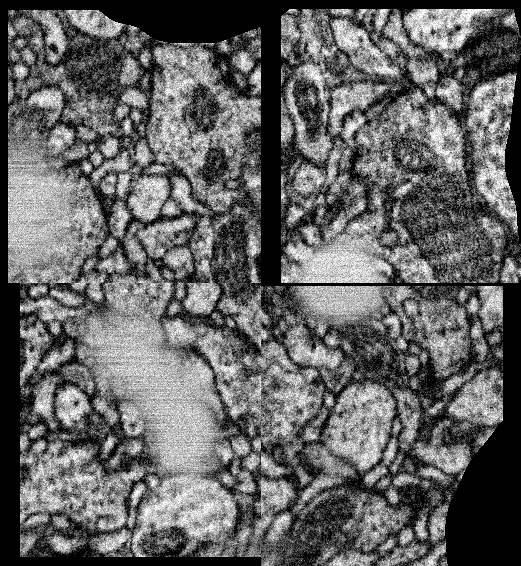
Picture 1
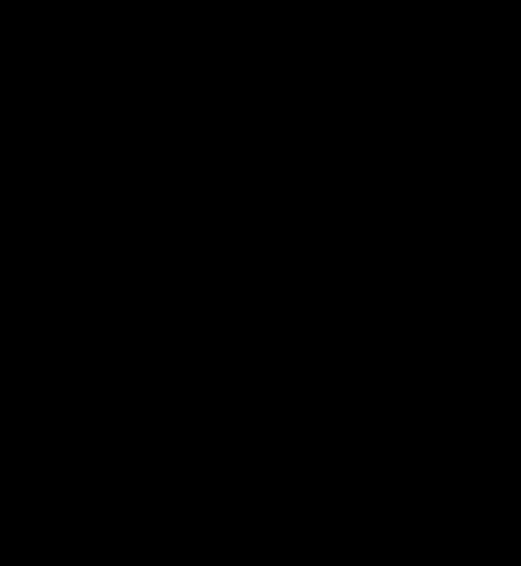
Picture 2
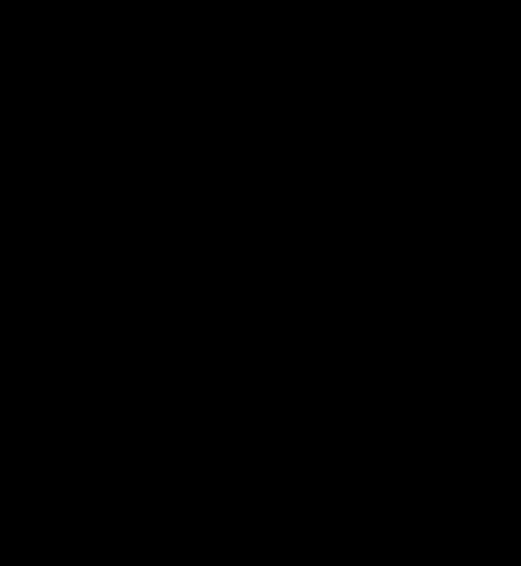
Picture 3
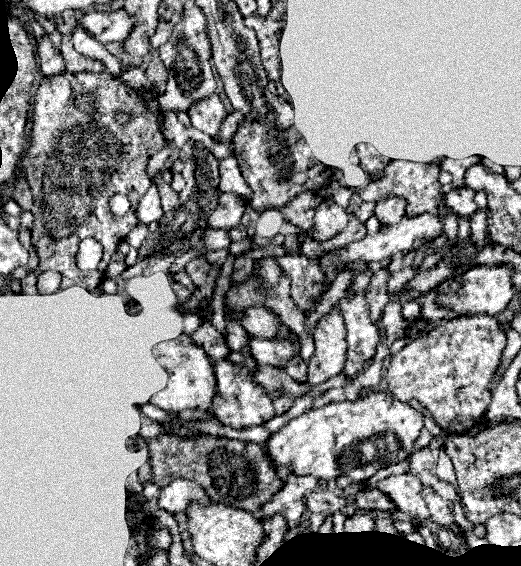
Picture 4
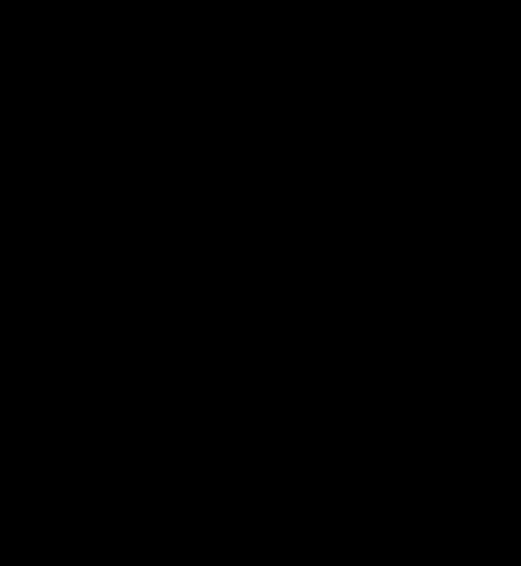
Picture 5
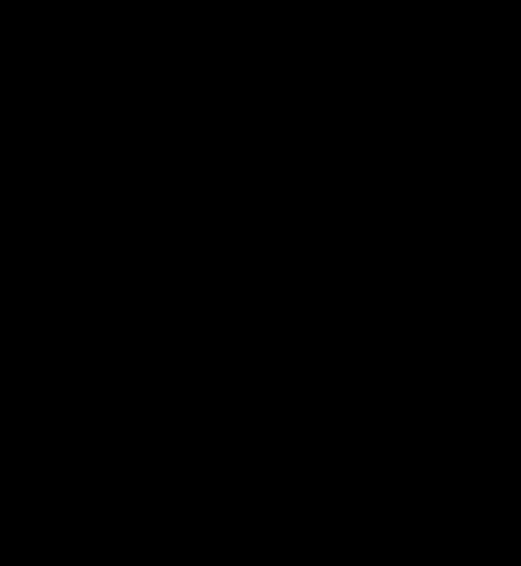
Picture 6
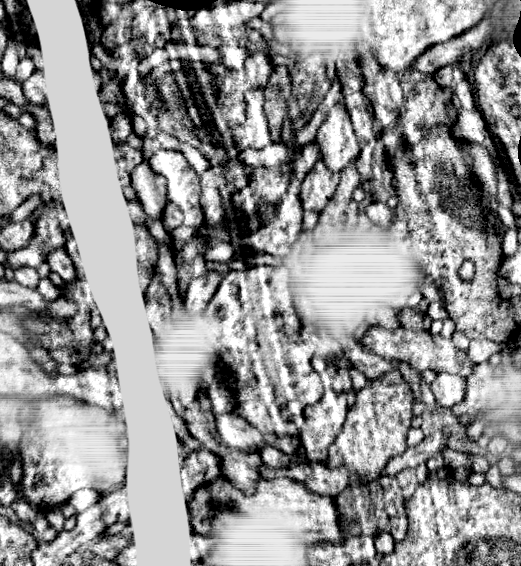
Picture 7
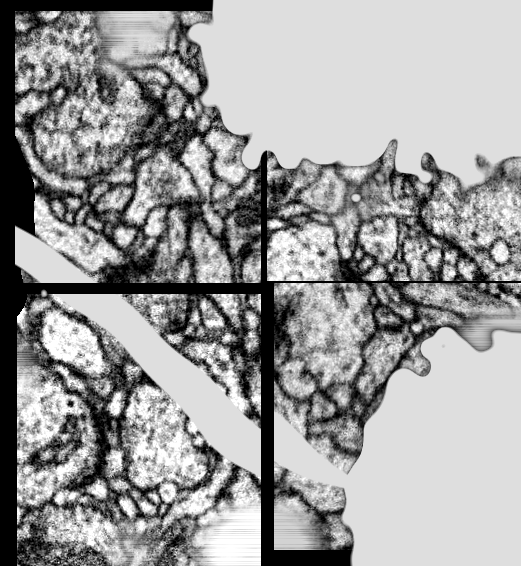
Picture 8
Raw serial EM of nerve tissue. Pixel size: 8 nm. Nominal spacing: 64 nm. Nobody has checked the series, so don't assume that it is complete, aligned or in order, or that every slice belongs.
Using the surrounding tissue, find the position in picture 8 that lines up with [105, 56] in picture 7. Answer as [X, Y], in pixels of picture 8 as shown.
[173, 22]

